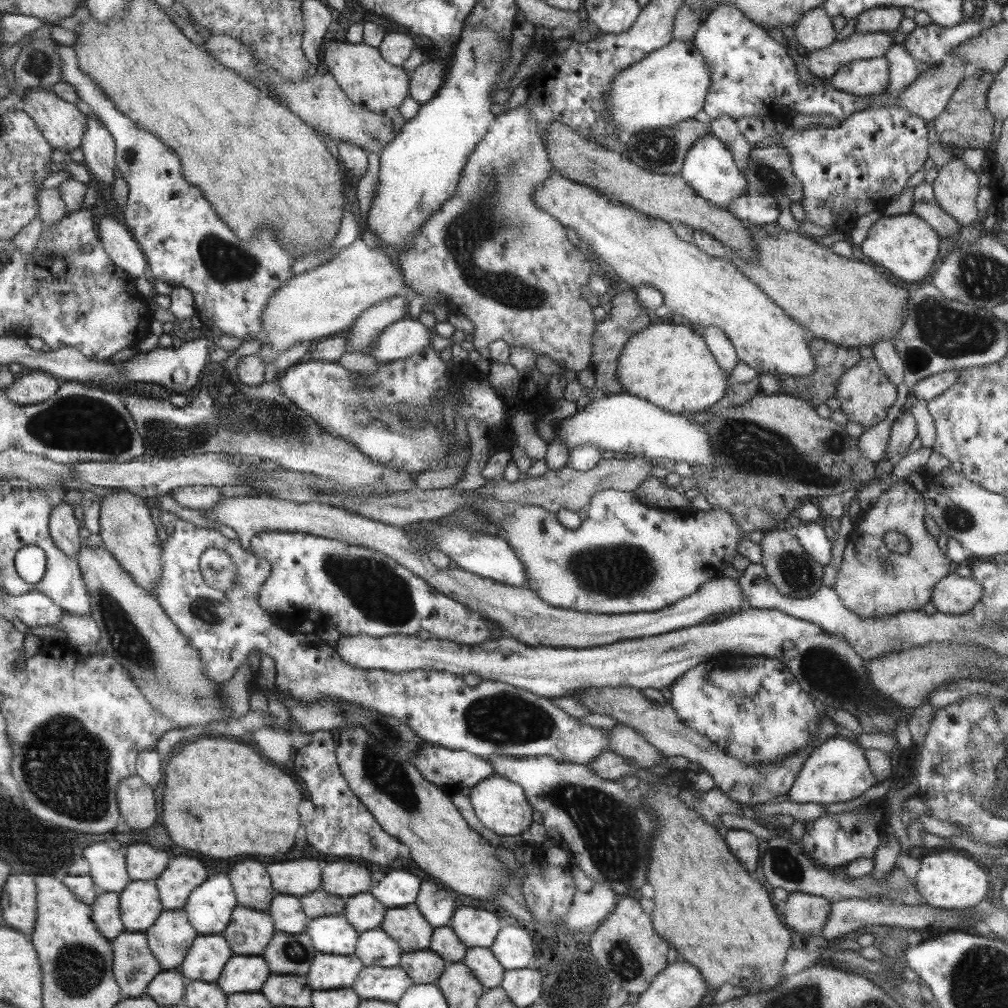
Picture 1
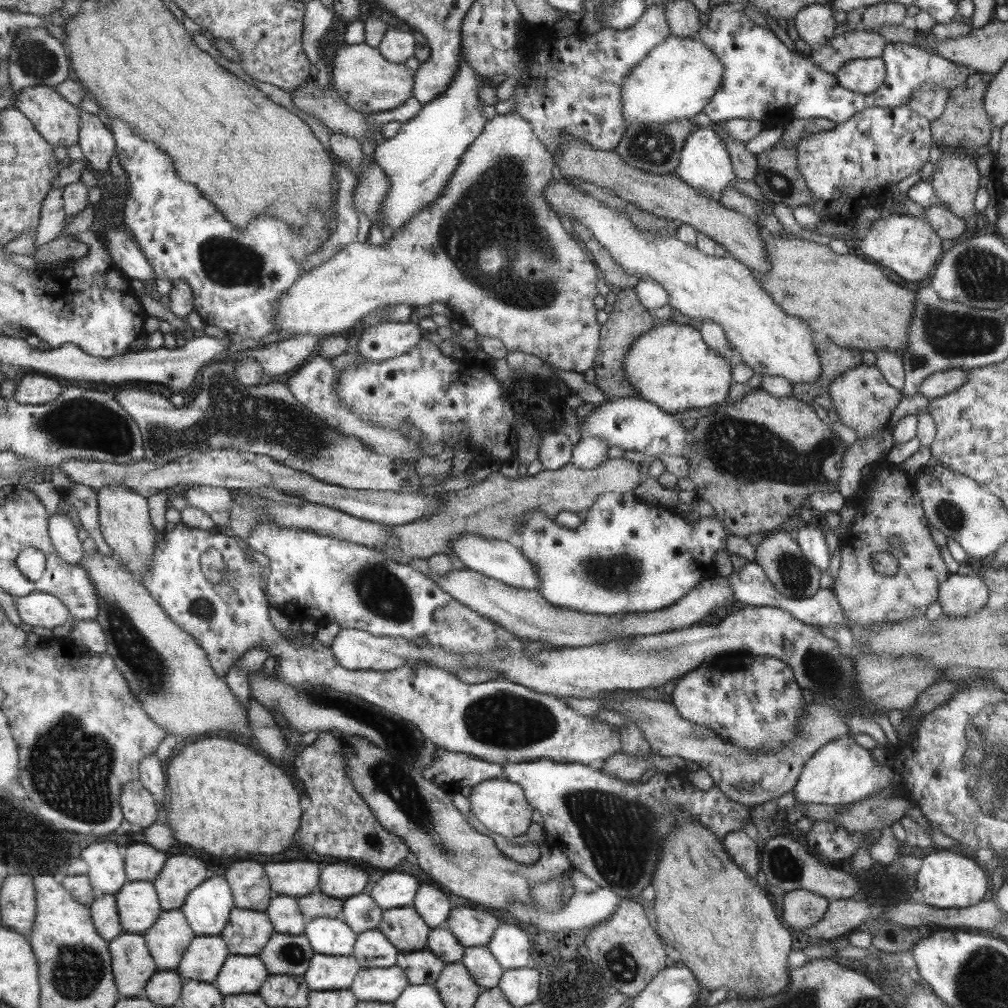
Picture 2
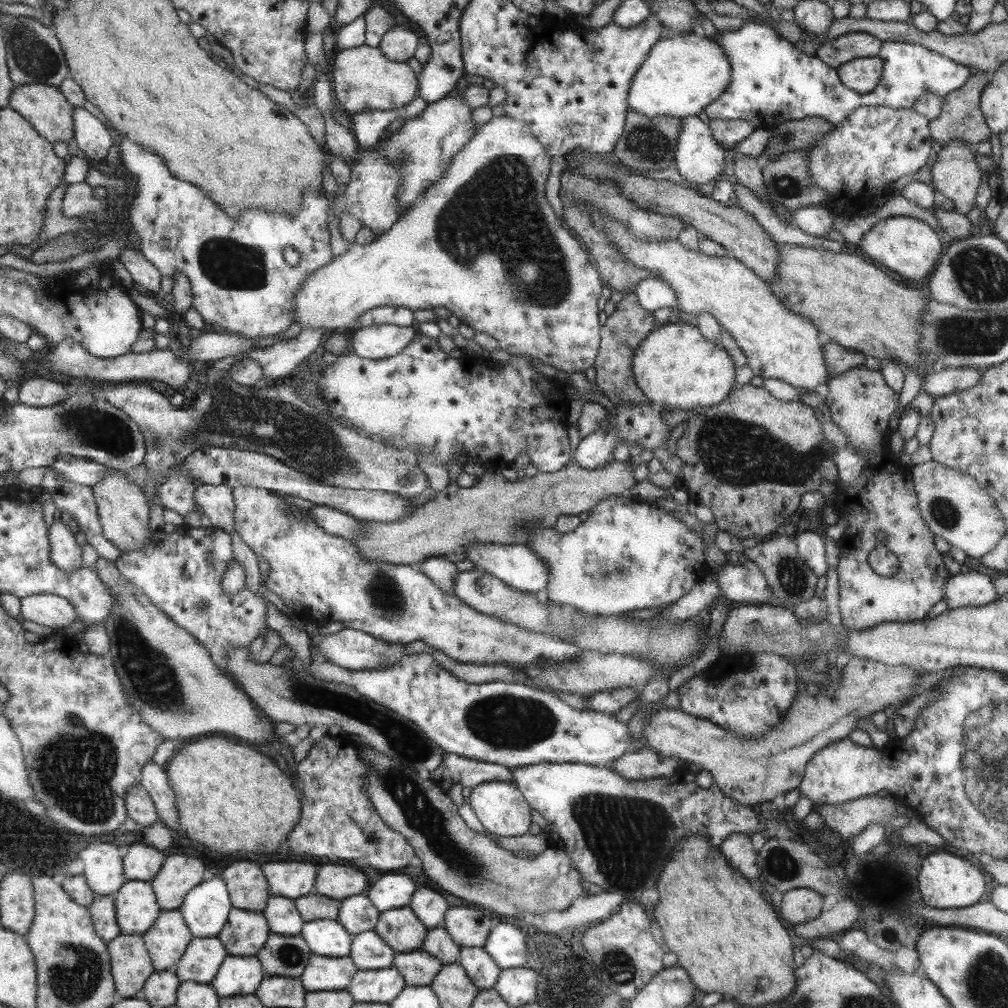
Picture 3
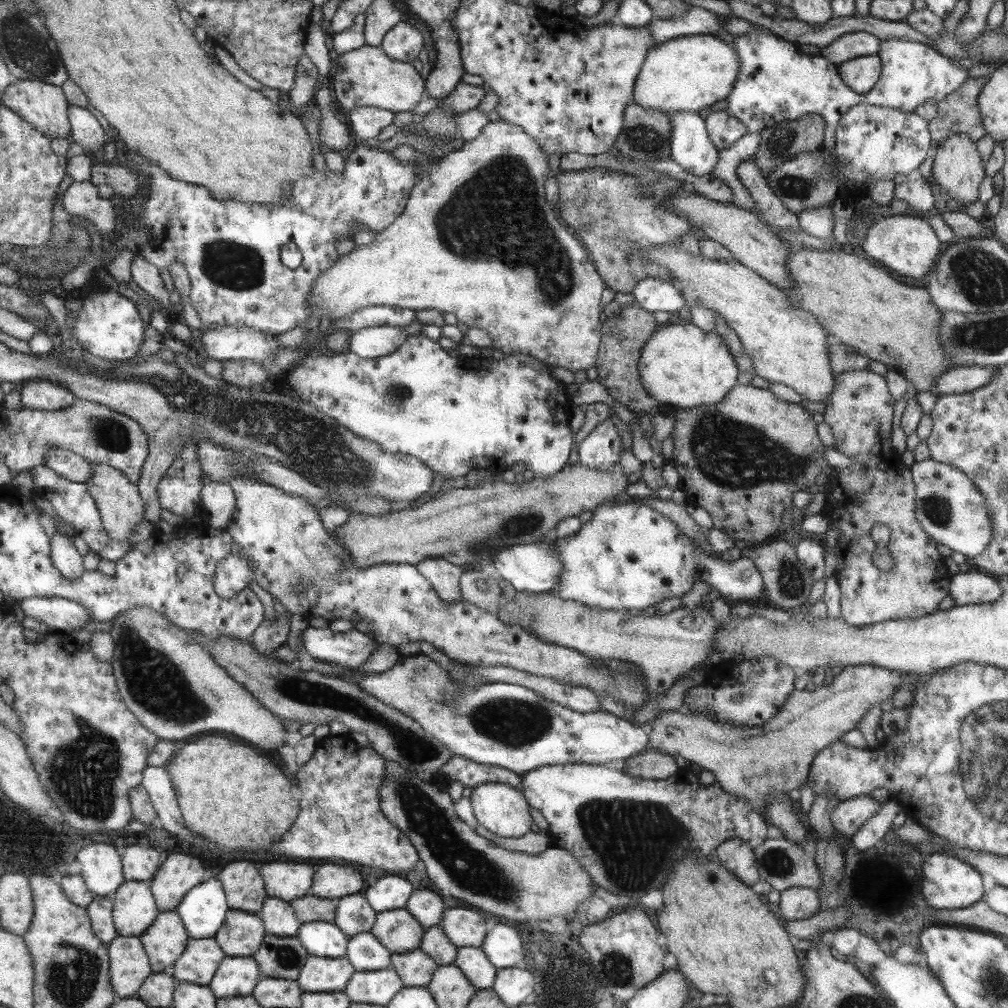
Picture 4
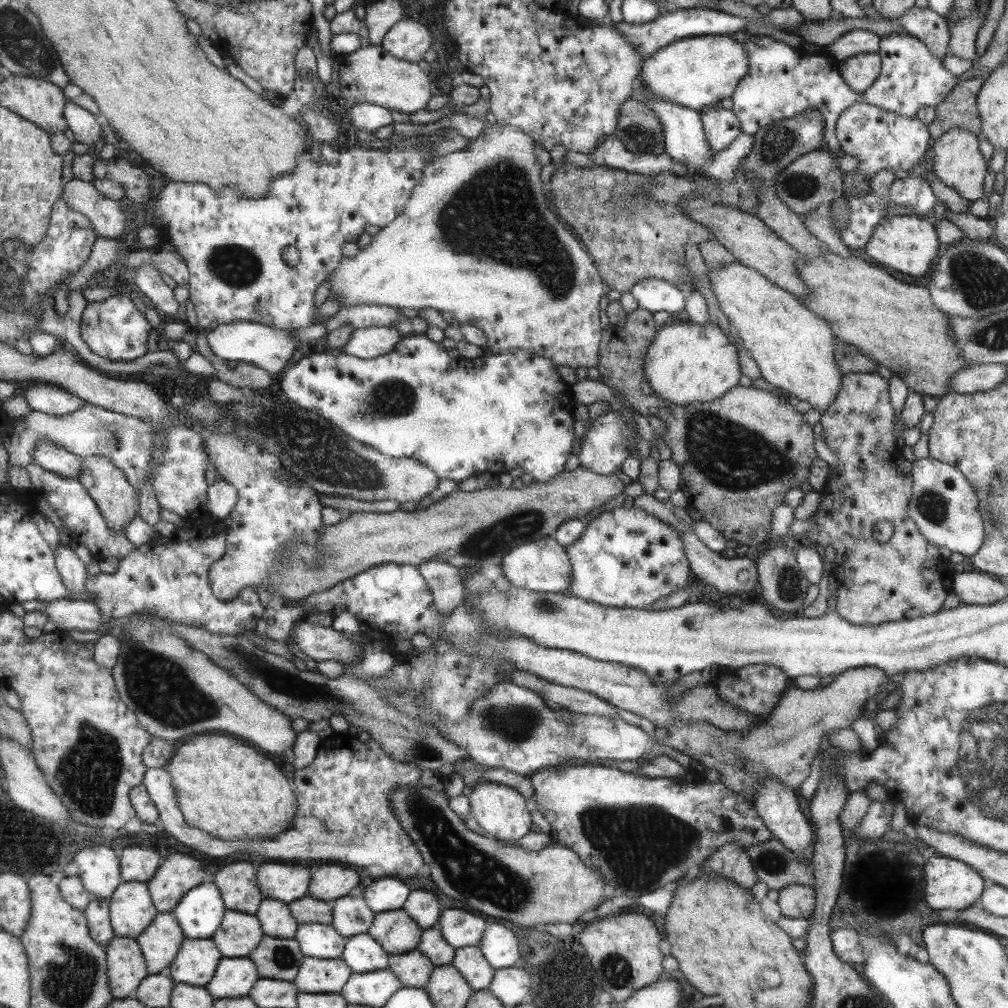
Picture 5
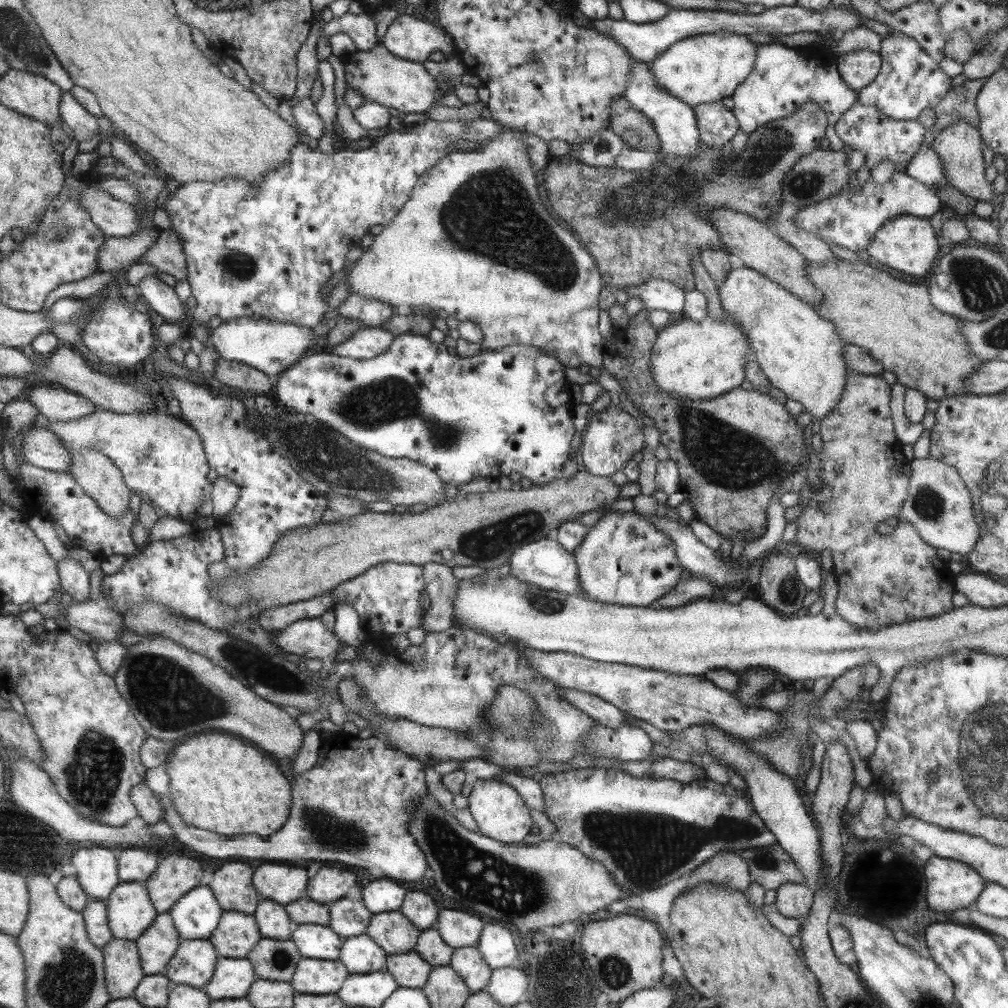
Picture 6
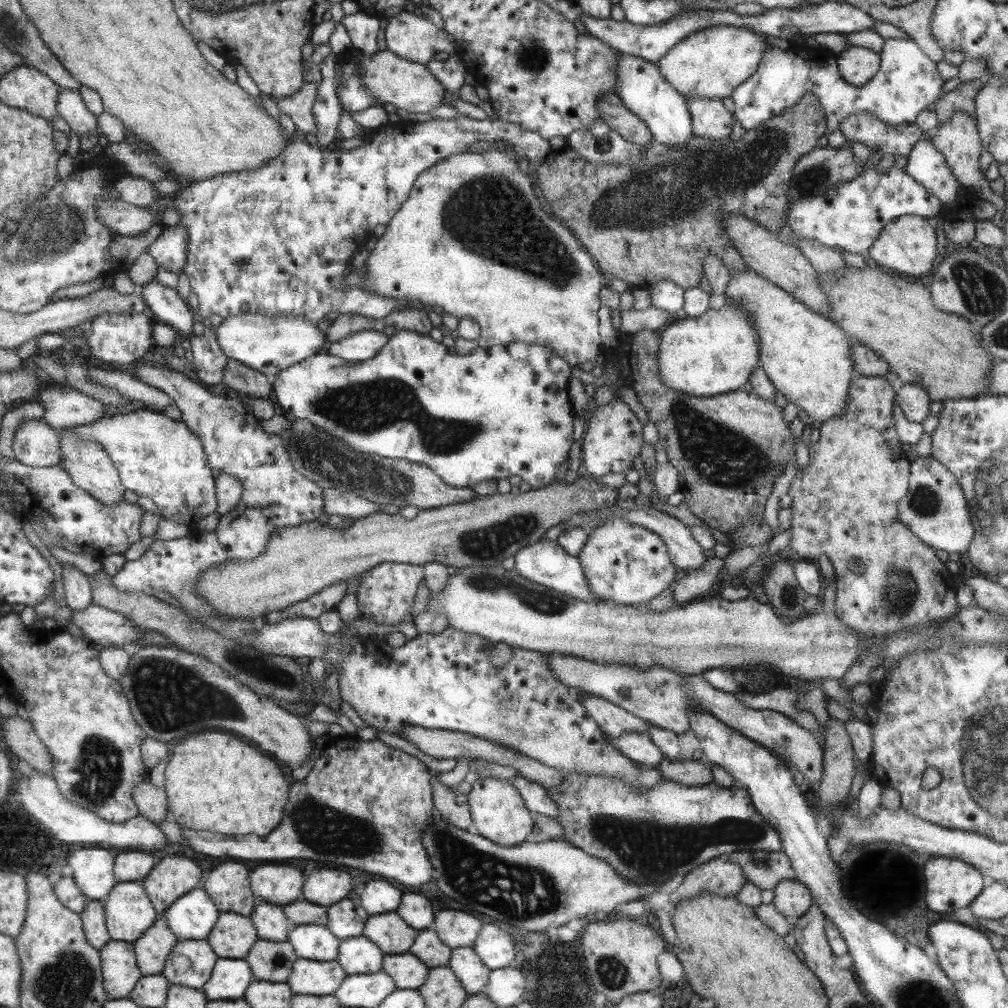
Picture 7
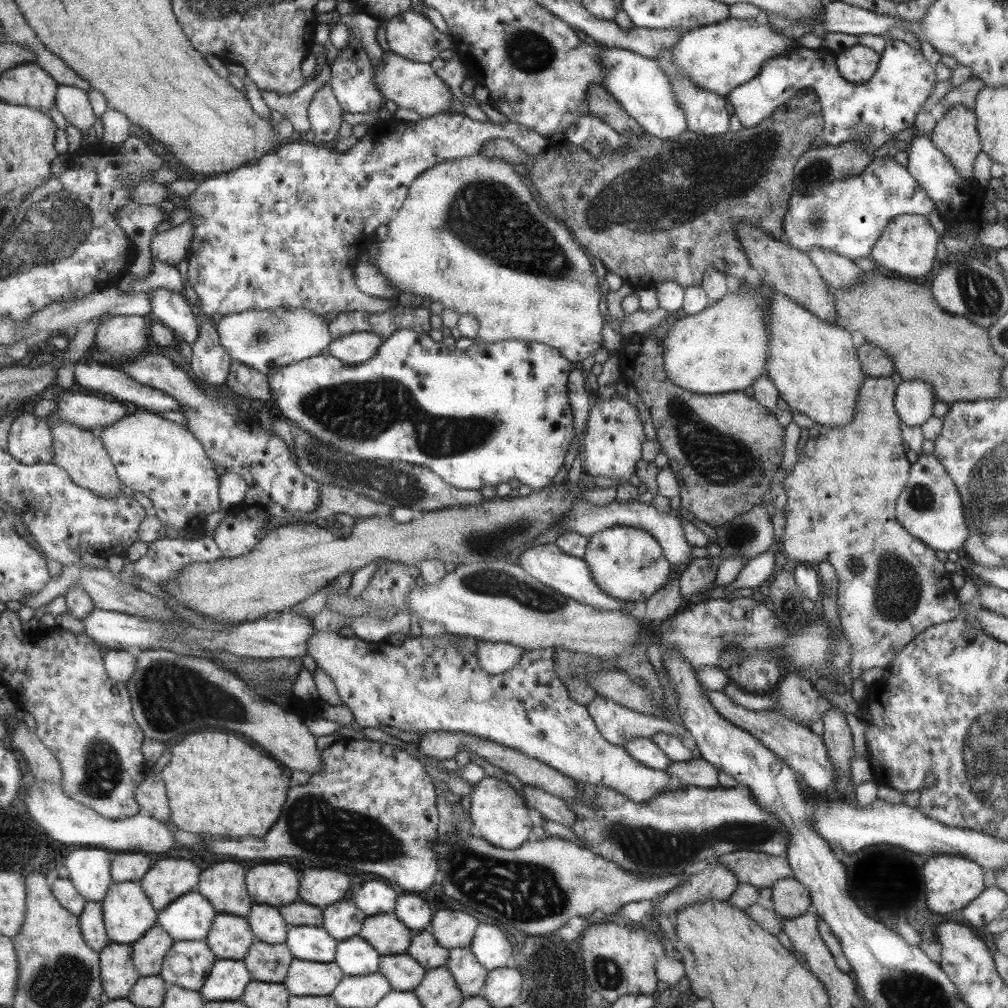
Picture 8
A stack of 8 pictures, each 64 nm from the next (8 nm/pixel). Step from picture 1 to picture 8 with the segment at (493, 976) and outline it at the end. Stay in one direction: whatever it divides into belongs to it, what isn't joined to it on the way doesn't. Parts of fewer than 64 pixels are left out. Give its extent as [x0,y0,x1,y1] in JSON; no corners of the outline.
[445,947,489,999]

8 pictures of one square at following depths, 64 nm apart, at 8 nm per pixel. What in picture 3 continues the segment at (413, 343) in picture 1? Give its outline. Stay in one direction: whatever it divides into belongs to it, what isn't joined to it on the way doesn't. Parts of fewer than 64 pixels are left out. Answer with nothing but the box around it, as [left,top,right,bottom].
[354,324,418,360]

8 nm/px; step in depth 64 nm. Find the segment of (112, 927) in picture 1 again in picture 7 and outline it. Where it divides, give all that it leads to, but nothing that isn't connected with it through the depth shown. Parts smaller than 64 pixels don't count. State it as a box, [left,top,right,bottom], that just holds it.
[82,900,113,950]

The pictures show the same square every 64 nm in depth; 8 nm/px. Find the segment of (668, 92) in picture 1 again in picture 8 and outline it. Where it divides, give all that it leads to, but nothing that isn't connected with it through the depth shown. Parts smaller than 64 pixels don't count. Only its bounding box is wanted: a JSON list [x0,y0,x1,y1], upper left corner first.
[672,17,797,97]

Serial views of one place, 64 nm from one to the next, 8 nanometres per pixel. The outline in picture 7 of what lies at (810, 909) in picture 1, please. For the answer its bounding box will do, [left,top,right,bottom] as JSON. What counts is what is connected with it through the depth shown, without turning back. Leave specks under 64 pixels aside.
[773,879,813,921]

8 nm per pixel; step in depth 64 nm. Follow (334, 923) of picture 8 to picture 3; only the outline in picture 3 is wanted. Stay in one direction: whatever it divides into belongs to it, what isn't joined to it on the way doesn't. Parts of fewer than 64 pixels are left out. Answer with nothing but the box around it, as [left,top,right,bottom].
[337,894,380,936]

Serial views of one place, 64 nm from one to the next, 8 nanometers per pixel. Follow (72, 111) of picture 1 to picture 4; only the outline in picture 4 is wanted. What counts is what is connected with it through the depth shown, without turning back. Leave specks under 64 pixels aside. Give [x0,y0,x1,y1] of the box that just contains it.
[3,79,73,139]

